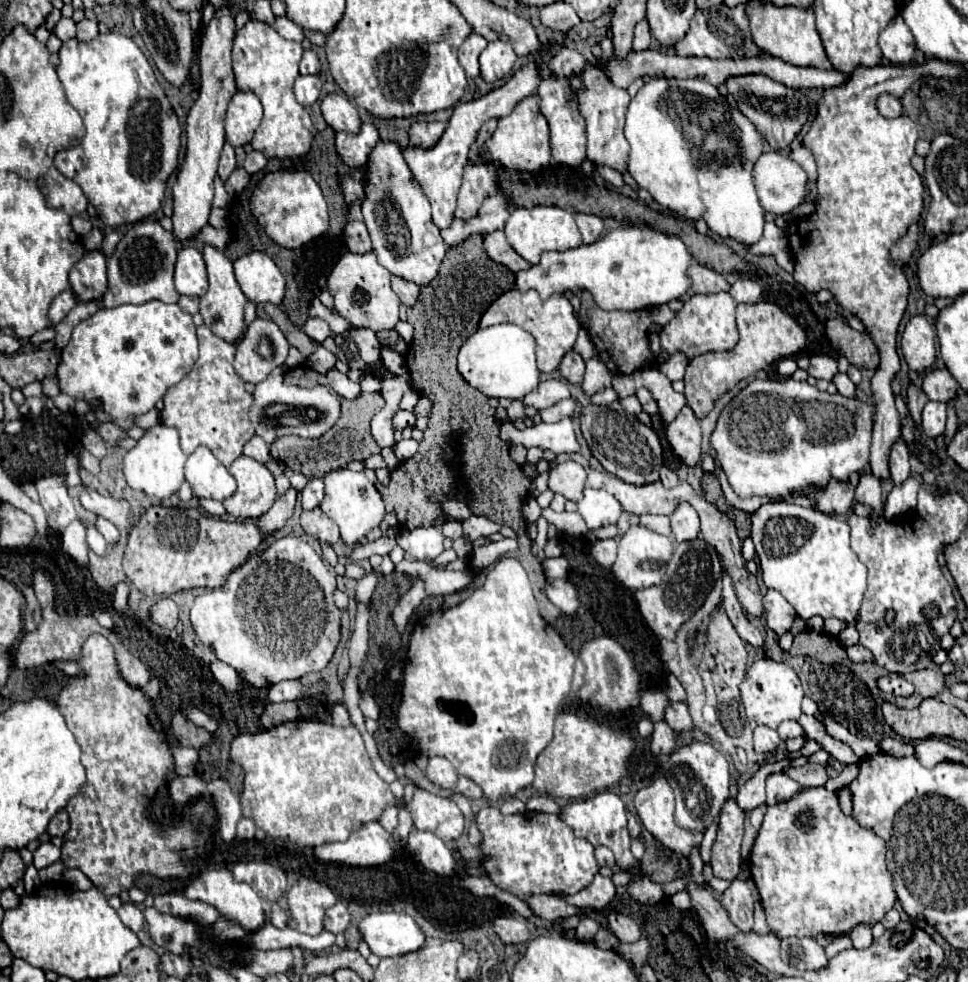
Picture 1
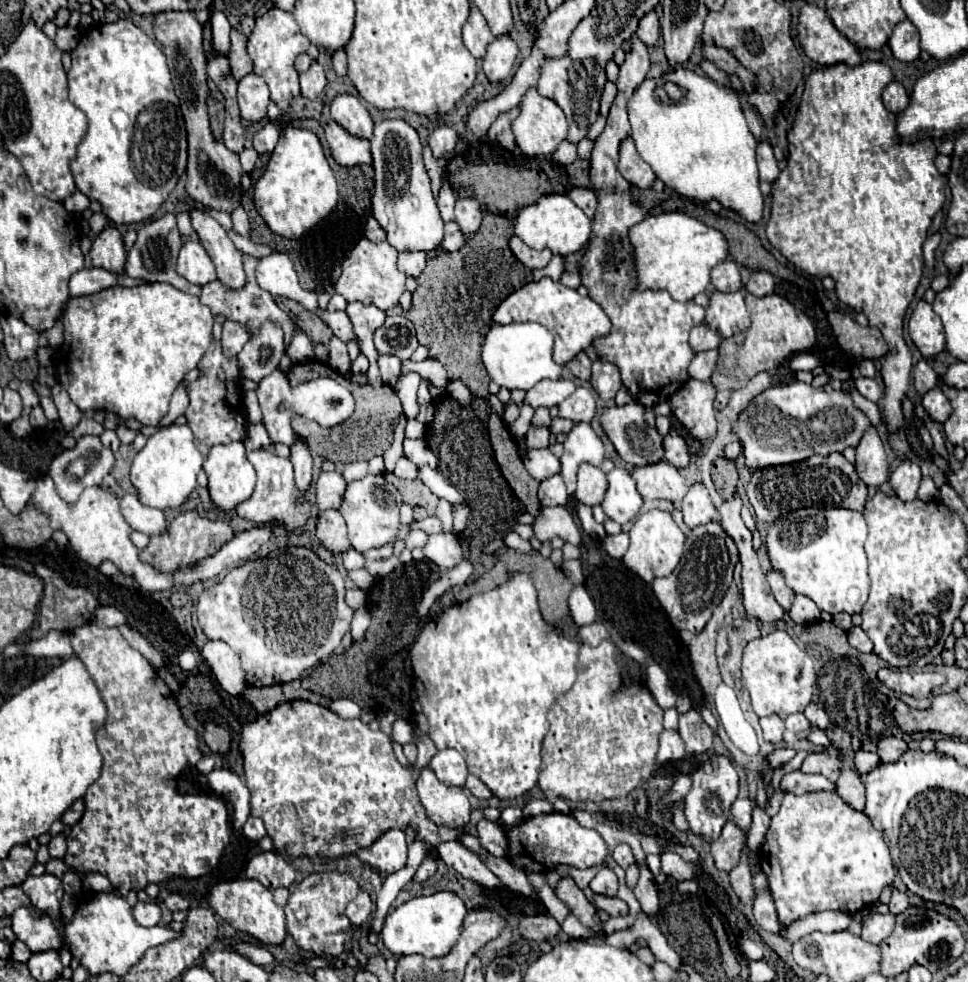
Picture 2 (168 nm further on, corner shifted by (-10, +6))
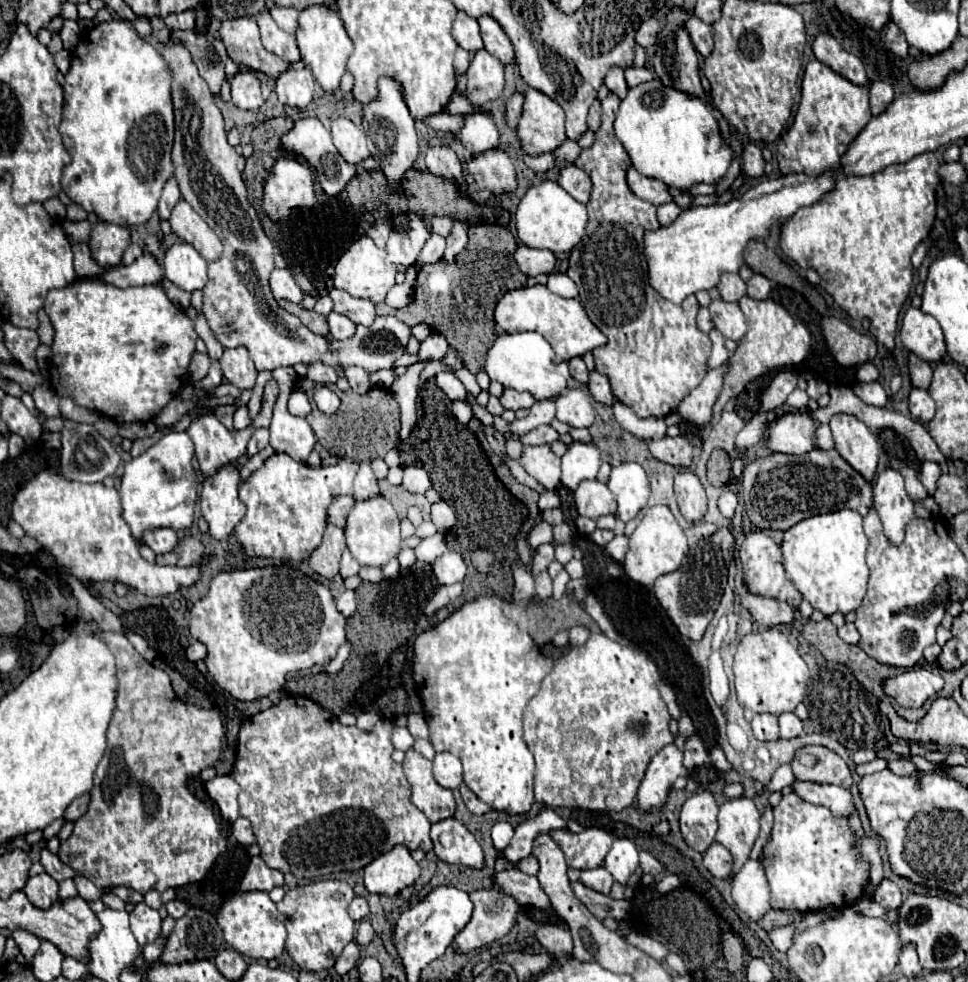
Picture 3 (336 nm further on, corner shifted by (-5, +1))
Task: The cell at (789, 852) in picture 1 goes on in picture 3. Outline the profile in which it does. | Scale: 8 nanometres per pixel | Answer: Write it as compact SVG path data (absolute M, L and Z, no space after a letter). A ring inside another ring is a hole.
M797 793L783 795L781 803L773 807L773 815L773 833L761 855L761 863L771 887L771 907L787 911L819 911L827 907L843 909L853 905L863 895L863 887L867 885L869 875L867 863L863 863L859 855L855 855L855 847L851 847L851 831L847 827L847 819L833 817L827 807L801 801Z

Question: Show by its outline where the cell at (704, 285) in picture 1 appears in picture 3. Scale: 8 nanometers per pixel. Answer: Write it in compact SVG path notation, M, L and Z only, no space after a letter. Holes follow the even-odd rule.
M737 273L723 275L723 279L719 281L717 289L719 289L719 293L721 293L721 297L725 301L739 301L747 293L747 285Z

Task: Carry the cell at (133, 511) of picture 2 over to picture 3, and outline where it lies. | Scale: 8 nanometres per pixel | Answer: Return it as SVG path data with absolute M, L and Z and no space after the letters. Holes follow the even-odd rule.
M155 529L155 531L147 531L147 535L143 535L143 543L149 545L157 555L173 551L177 541L179 541L177 533L171 529Z

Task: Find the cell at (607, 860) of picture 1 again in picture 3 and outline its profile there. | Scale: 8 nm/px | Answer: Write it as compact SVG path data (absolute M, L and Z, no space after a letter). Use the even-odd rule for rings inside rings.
M615 839L613 847L609 849L603 867L613 875L613 879L617 883L623 885L625 889L625 899L631 899L633 889L629 887L629 877L635 873L639 865L639 857L637 857L637 847L633 845L633 841L629 839Z

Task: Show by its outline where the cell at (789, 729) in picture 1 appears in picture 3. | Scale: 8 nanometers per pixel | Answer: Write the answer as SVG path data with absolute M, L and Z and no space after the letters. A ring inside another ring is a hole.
M781 713L779 715L779 727L781 727L781 739L799 737L803 731L803 723L795 713Z

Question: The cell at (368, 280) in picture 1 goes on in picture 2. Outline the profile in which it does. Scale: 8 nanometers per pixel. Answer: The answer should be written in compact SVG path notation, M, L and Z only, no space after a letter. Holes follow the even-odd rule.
M362 238L342 264L342 276L334 286L336 294L344 296L348 302L362 302L364 306L376 306L384 312L394 308L400 296L406 292L406 286L404 286L406 276L400 274L400 270L396 268L396 258L398 258L398 252L392 250L388 242L374 244Z

